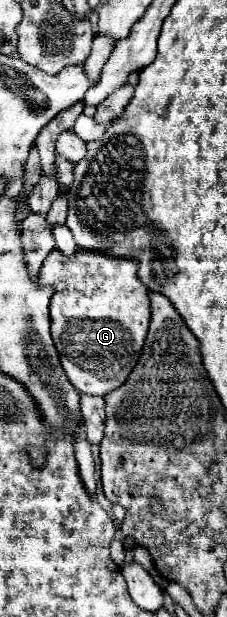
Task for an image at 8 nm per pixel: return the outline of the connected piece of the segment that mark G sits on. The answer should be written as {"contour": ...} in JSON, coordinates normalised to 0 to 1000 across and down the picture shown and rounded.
{"contour":[[[229,407],[176,436],[176,446],[159,452],[167,462],[238,465],[220,491],[229,549],[264,572],[264,585],[308,621],[352,637],[458,643],[467,637],[520,630],[564,614],[626,572],[626,559],[661,527],[661,488],[652,468],[626,462],[599,439],[608,423],[590,420],[493,420],[449,410],[370,407],[344,407],[326,417],[282,417],[264,407]]]}

